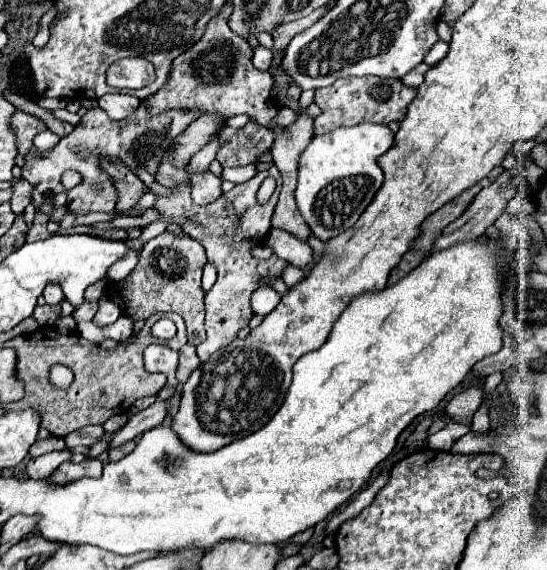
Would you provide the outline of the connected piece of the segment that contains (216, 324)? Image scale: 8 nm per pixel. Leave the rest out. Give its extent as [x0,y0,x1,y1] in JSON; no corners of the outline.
[155,165,281,361]

